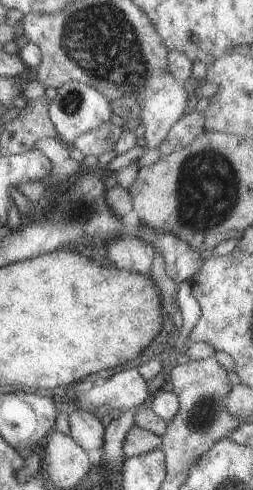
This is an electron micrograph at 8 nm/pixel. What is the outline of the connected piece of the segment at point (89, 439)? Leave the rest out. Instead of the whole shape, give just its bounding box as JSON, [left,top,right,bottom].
[68,409,104,451]

